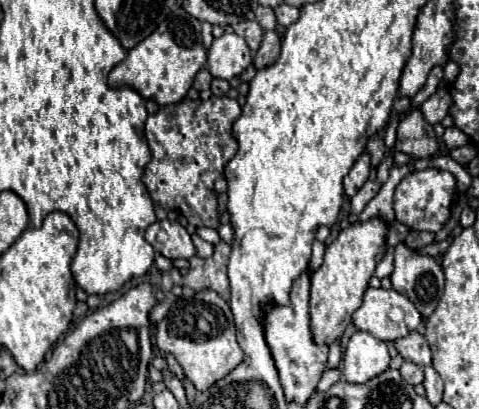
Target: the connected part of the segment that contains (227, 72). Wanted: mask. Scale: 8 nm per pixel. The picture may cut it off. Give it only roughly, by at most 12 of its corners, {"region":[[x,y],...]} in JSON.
{"region":[[233,32],[213,40],[207,66],[231,80],[251,64],[251,50]]}

